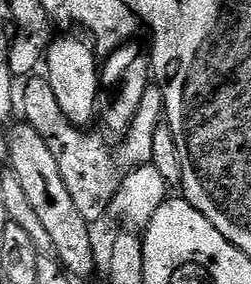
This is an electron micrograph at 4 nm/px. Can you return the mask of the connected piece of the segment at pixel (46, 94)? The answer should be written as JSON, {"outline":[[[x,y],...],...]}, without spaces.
{"outline":[[[31,76],[22,83],[21,114],[26,122],[37,128],[41,140],[49,144],[49,152],[53,152],[53,157],[57,159],[57,168],[61,168],[65,188],[69,188],[69,196],[72,197],[77,212],[85,216],[88,224],[95,224],[106,210],[108,213],[112,209],[123,177],[130,170],[150,163],[153,156],[153,135],[157,133],[157,128],[165,118],[163,88],[158,84],[148,87],[130,129],[122,135],[123,143],[119,146],[119,154],[111,151],[110,144],[101,135],[90,134],[90,129],[74,126],[68,120],[65,112],[61,112],[57,96],[53,96],[53,88],[48,84],[46,77]]]}

